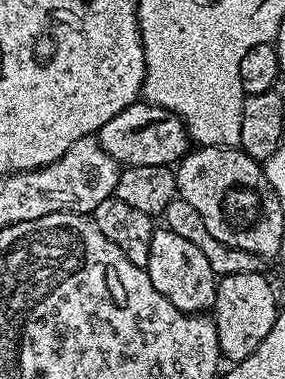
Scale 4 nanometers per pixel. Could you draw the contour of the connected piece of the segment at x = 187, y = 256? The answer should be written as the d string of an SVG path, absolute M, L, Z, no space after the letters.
M166 227L155 229L150 238L150 258L146 265L150 282L154 282L154 290L162 294L178 310L189 314L204 314L216 307L216 286L218 277L214 270L210 270L210 262L194 242L186 242L178 234L174 234Z

